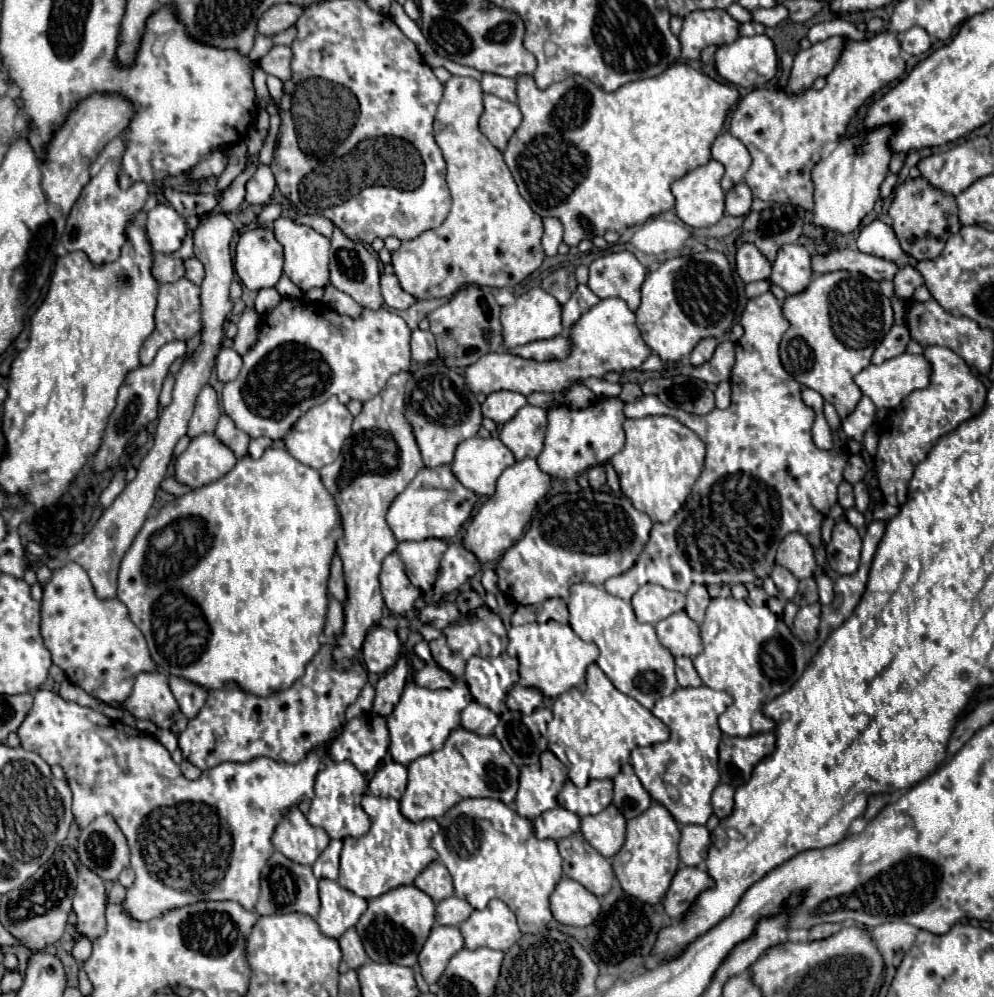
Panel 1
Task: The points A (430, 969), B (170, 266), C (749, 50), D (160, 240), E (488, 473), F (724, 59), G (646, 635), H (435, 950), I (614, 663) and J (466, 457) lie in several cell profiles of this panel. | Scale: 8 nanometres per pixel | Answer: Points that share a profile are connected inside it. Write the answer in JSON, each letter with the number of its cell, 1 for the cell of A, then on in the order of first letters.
{"A":1,"B":2,"C":3,"D":4,"E":5,"F":3,"G":6,"H":1,"I":6,"J":5}

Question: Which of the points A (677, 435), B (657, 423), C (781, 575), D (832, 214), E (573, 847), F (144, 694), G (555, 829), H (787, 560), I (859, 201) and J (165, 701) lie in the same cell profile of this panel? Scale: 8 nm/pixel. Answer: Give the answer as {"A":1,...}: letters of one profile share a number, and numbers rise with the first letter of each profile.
{"A":1,"B":1,"C":2,"D":3,"E":4,"F":5,"G":6,"H":7,"I":3,"J":5}

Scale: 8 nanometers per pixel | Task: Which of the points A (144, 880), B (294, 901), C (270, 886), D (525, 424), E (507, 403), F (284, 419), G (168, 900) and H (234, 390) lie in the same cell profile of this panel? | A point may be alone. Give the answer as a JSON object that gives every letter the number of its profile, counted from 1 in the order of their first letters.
{"A":1,"B":2,"C":2,"D":3,"E":4,"F":5,"G":1,"H":5}

